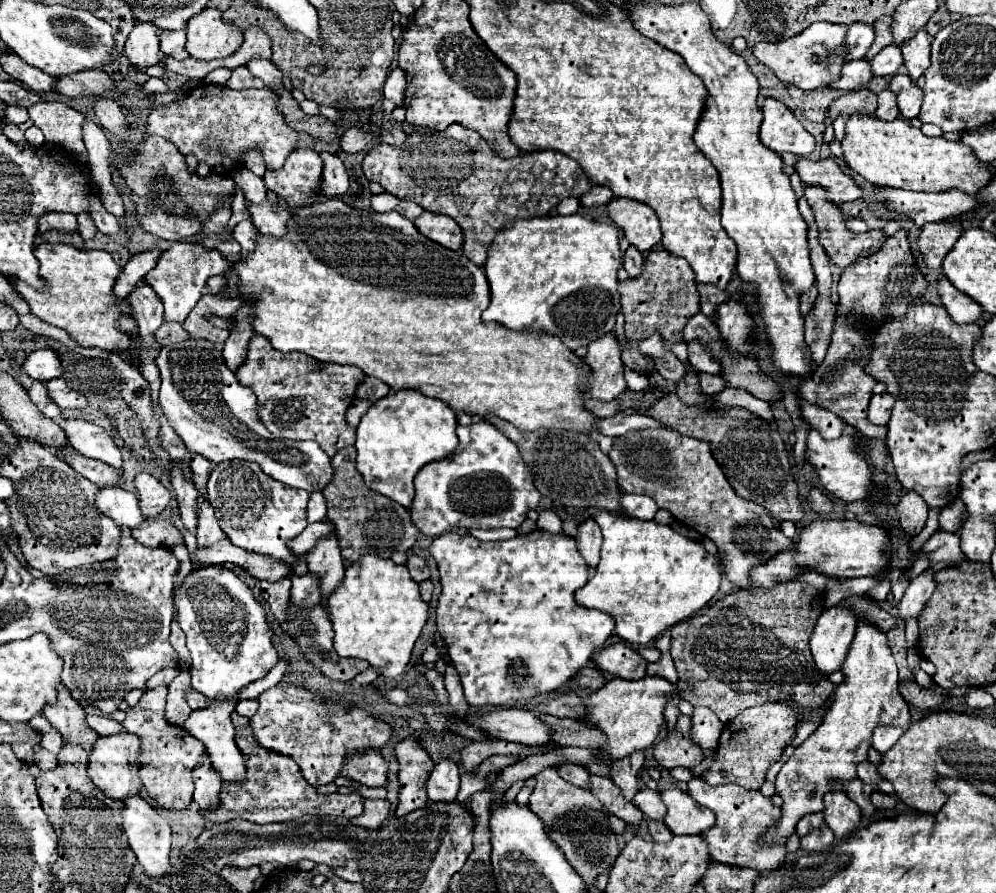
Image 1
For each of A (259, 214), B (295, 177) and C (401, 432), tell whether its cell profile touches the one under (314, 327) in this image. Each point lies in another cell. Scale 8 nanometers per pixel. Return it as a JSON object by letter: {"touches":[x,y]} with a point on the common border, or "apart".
{"A":{"touches":[282,236]},"B":{"touches":[307,204]},"C":{"touches":[428,396]}}

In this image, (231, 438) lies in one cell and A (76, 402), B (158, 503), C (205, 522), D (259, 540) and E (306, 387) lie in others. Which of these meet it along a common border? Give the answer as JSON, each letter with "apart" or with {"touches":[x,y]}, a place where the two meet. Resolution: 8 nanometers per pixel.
{"A":"apart","B":"apart","C":"apart","D":{"touches":[265,472]},"E":{"touches":[299,440]}}

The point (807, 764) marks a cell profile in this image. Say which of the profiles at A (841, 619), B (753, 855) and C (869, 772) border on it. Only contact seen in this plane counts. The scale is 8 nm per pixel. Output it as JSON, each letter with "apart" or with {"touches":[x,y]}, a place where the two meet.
{"A":{"touches":[849,645]},"B":{"touches":[764,832]},"C":{"touches":[858,767]}}

